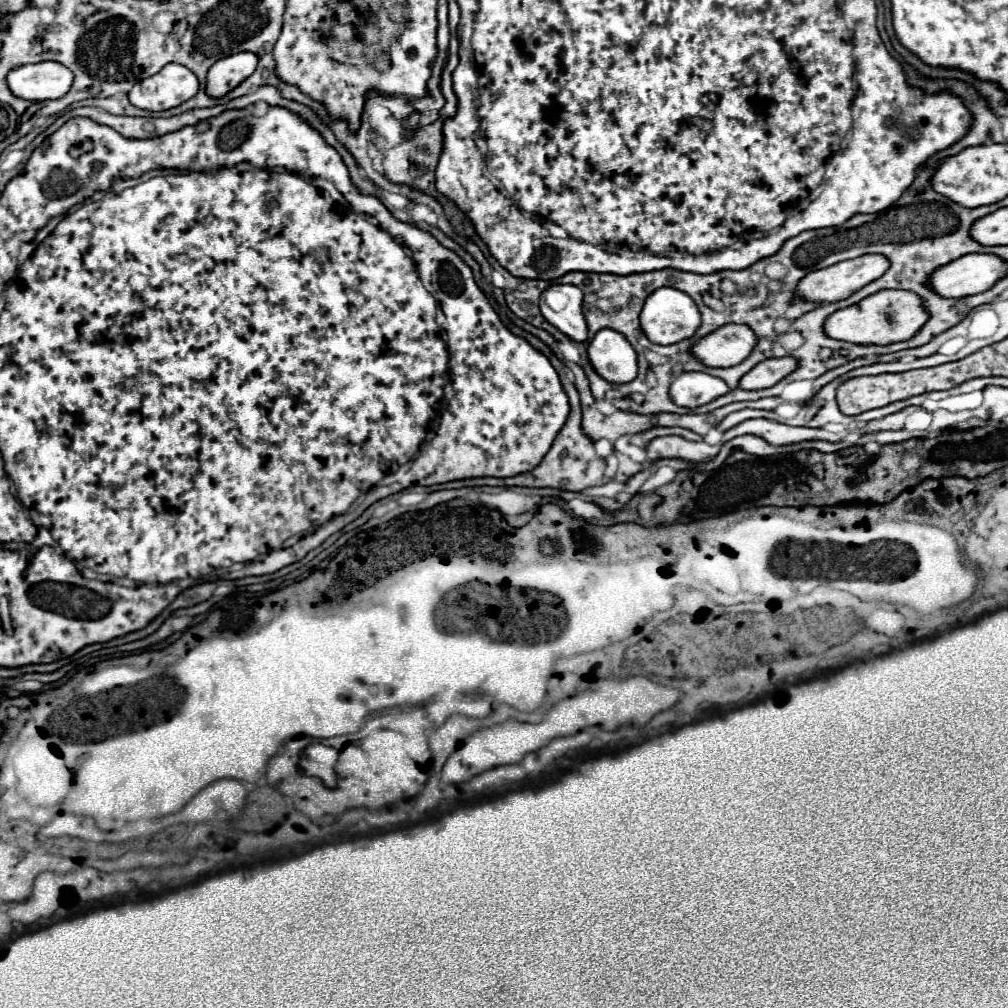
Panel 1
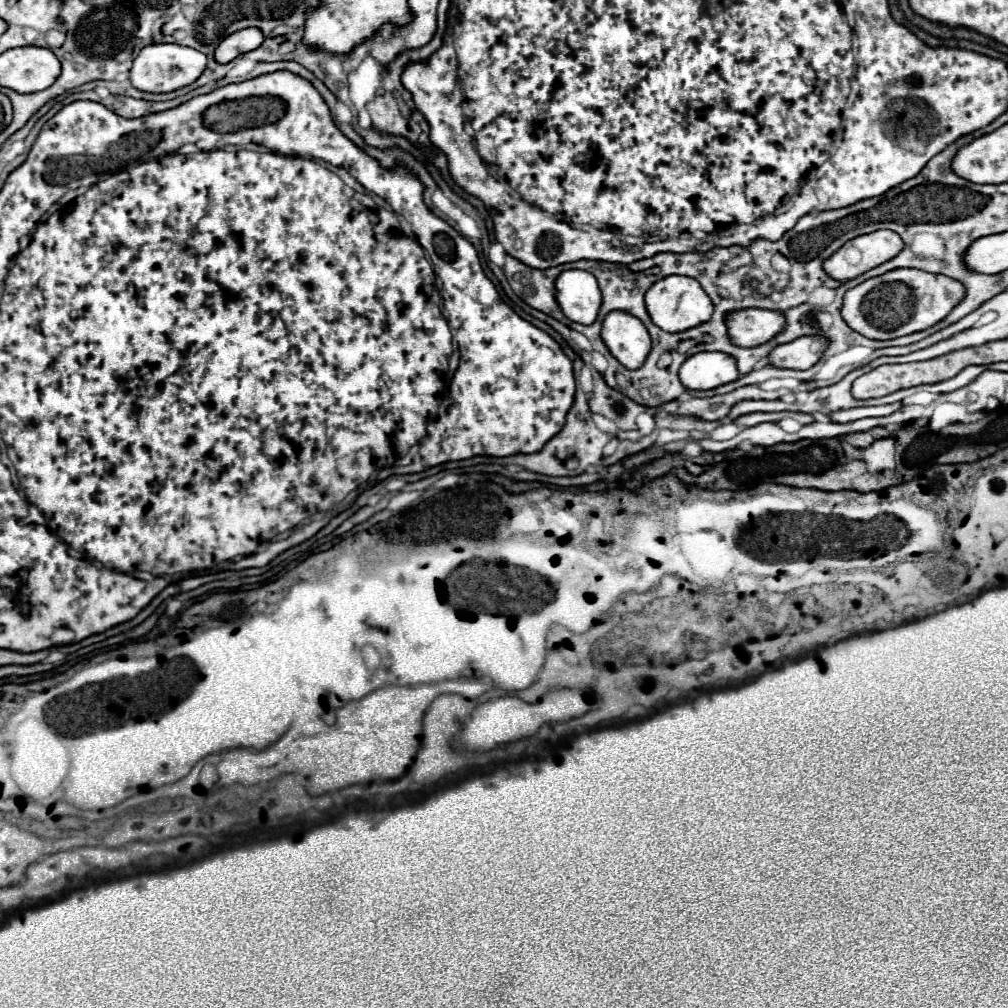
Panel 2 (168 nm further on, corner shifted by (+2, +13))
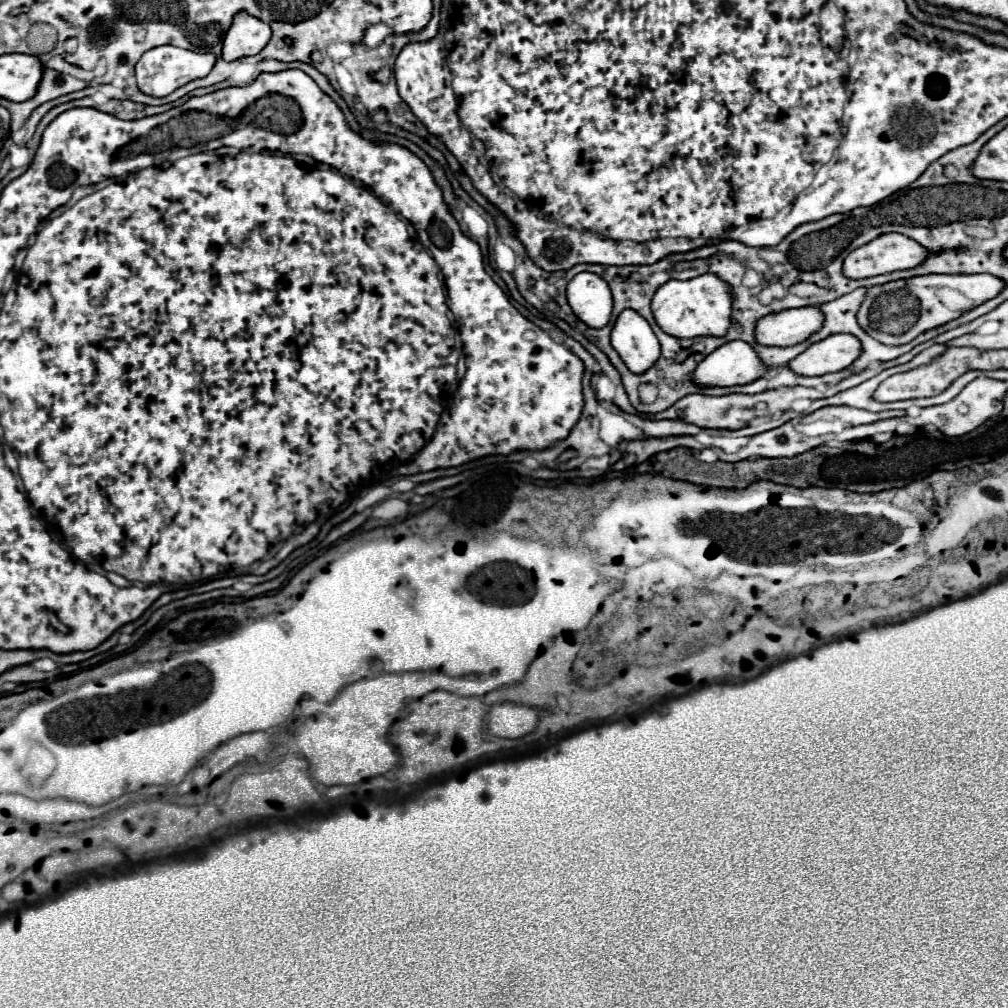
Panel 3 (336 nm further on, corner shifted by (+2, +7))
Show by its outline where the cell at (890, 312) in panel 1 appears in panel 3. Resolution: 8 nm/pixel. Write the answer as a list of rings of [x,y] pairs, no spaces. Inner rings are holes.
[[[929,274],[895,280],[867,288],[865,300],[859,306],[857,322],[877,342],[885,346],[907,344],[925,330],[943,326],[985,300],[997,296],[1003,282],[991,274]]]

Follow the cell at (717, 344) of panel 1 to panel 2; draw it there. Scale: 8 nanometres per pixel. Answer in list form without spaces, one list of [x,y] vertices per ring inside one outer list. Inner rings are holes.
[[[749,308],[733,312],[729,318],[729,336],[737,346],[759,346],[775,338],[785,326],[785,314],[777,310]]]

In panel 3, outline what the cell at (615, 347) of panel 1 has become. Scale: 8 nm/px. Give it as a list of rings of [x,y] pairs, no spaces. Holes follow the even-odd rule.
[[[623,310],[611,330],[611,344],[633,374],[647,372],[659,358],[659,340],[635,310]]]

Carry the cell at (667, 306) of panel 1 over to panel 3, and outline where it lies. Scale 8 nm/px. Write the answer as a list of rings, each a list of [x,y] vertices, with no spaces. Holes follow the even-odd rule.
[[[703,274],[691,280],[665,282],[651,300],[655,322],[661,330],[675,338],[695,336],[725,336],[731,324],[731,292],[729,286],[713,274]]]

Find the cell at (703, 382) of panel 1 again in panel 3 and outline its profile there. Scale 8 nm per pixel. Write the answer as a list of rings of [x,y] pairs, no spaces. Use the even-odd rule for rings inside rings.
[[[735,340],[723,344],[701,360],[701,364],[689,374],[689,380],[701,384],[701,388],[737,386],[757,380],[763,372],[765,366],[759,362],[755,350],[747,342]]]

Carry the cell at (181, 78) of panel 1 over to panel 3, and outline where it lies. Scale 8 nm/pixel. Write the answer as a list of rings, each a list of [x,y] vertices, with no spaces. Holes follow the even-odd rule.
[[[157,46],[157,48],[147,50],[141,56],[141,60],[135,66],[135,78],[137,78],[137,86],[141,92],[161,98],[197,78],[205,78],[213,66],[215,66],[213,54],[197,54],[191,50],[177,48],[177,46]]]

